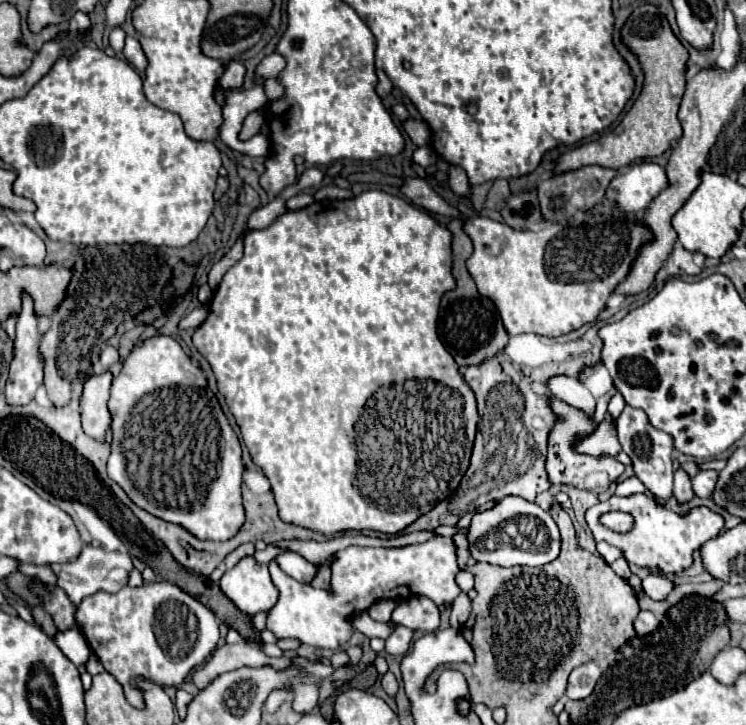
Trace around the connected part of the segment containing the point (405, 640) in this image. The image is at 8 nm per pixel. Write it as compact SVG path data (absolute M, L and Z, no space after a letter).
M393 624L391 636L385 640L385 652L403 656L409 650L409 646L411 646L411 638L413 638L413 632L409 628Z

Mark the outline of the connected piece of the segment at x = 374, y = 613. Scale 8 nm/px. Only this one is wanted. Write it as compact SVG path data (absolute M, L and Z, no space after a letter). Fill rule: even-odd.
M379 600L377 604L373 604L367 612L373 620L377 622L389 622L391 620L391 612L395 608L395 602L393 600Z

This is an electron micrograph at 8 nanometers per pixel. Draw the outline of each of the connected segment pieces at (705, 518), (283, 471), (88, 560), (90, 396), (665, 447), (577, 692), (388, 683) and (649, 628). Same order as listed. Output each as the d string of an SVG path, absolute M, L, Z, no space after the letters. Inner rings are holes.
M649 494L611 496L609 500L591 506L585 512L585 520L587 520L587 526L589 526L595 542L605 540L607 544L619 548L623 552L623 558L629 564L635 564L639 568L647 568L651 572L659 572L663 576L685 572L693 564L693 552L697 548L701 548L707 540L711 540L713 536L717 536L723 530L723 526L725 526L723 516L717 514L717 512L713 512L713 510L709 510L707 506L695 506L685 516L679 516L673 510L665 508L663 504L659 504ZM609 506L619 506L619 510L625 510L625 512L629 512L635 518L635 526L633 526L633 530L629 534L611 532L611 530L603 528L597 522L599 514L607 512Z
M370 189L347 200L321 200L301 210L287 210L285 214L279 214L271 226L247 232L243 240L245 254L223 276L213 296L209 318L193 334L193 346L211 364L217 376L219 392L225 396L225 402L235 416L237 426L241 428L241 436L251 460L269 478L281 520L319 530L327 536L343 530L377 530L385 534L397 534L457 490L469 466L479 414L471 388L465 384L465 380L461 380L457 362L437 336L441 296L455 288L455 278L451 276L451 240L453 234L441 226L433 214L380 189Z
M85 544L75 560L63 562L63 564L51 564L51 570L57 576L57 586L61 586L67 592L71 604L77 606L77 604L81 604L81 600L85 596L91 596L95 592L115 594L123 586L127 586L127 578L129 578L129 572L133 570L133 564L131 564L131 556L129 554L109 552L109 550L101 548L101 546Z
M101 372L93 374L85 382L85 390L81 396L81 418L83 418L83 428L89 436L103 440L107 426L111 424L111 412L107 408L109 400L109 386L111 386L111 372Z
M625 406L623 412L619 414L617 432L623 452L633 460L635 476L647 486L647 490L655 498L667 500L673 494L673 454L675 454L673 436L669 436L659 428L653 428L649 424L647 414L641 408L631 408L631 406Z
M585 662L585 664L577 666L569 674L567 696L571 700L583 700L583 698L587 698L593 692L599 676L601 676L601 670L599 670L599 666L595 662Z
M387 672L387 674L383 674L383 678L381 678L381 684L383 684L383 690L390 697L395 698L399 689L399 685L394 674L391 672Z
M641 610L639 616L635 618L635 630L639 636L645 636L645 634L657 630L657 626L659 626L659 618L649 610Z

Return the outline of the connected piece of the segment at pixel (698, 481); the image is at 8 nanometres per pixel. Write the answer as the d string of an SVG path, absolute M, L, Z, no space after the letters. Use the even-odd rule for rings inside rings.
M703 470L693 478L693 490L699 498L711 498L715 484L717 484L717 472L715 470Z

